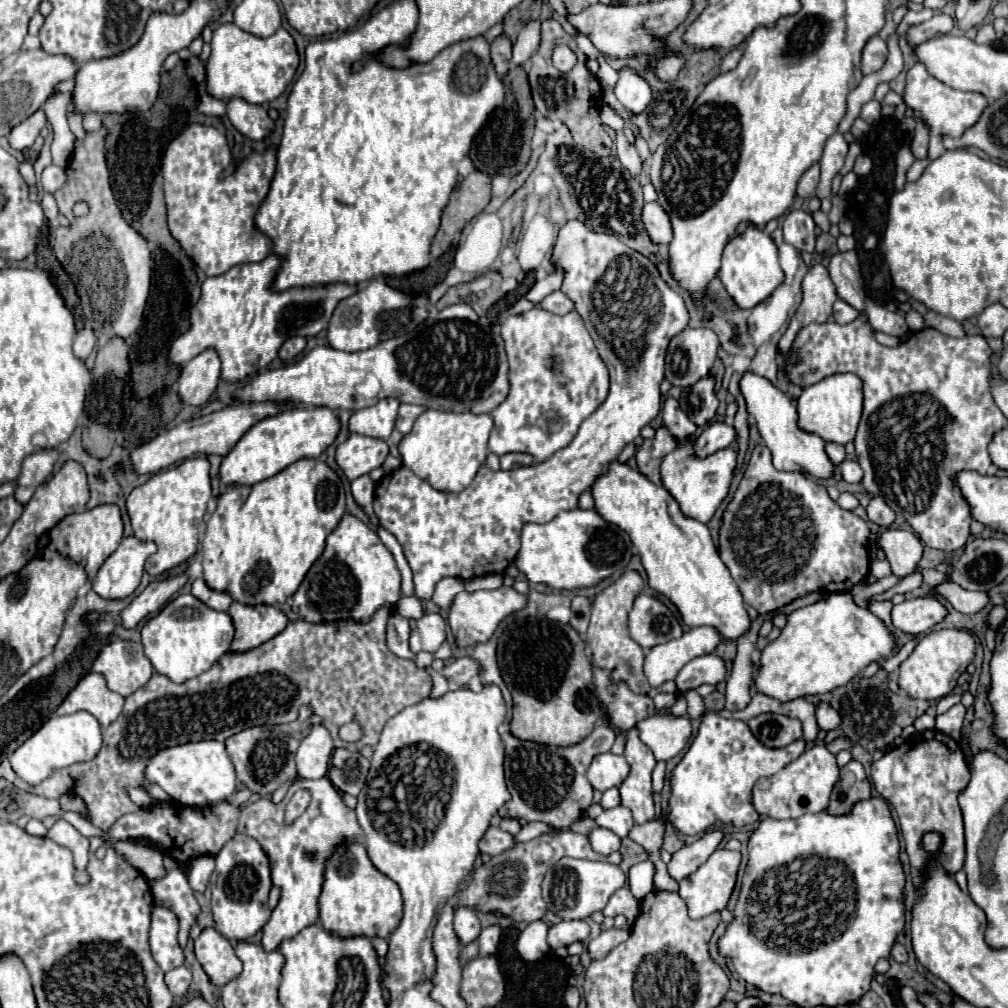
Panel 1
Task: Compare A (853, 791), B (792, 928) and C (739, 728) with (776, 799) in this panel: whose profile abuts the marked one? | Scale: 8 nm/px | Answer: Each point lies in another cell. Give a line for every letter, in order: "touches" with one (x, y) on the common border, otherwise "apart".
A: touches (833, 789)
B: touches (793, 818)
C: touches (768, 775)

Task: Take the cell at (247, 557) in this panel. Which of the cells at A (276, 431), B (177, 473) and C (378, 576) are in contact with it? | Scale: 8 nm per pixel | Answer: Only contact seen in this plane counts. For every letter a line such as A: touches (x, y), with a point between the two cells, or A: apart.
A: touches (274, 474)
B: touches (201, 531)
C: touches (318, 556)

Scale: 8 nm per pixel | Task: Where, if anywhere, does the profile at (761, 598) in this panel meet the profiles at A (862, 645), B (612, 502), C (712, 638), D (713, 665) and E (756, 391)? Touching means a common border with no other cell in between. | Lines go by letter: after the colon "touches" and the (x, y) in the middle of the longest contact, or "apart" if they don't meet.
A: touches (838, 592)
B: touches (732, 578)
C: apart
D: apart
E: touches (779, 469)

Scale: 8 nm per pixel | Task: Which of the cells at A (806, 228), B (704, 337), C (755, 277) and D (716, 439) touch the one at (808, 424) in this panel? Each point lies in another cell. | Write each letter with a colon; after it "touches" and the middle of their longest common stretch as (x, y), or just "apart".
A: apart
B: apart
C: apart
D: apart

